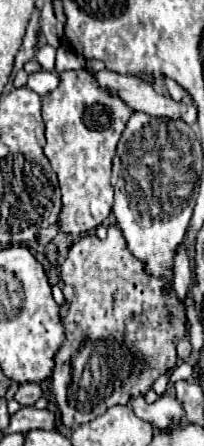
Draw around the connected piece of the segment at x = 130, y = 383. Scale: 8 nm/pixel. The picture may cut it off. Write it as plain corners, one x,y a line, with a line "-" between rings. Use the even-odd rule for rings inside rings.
109,225
109,235
103,241
95,235
75,241
61,265
61,279
73,287
75,295
69,303
69,313
63,319
65,343
55,355
51,381
55,403
61,413
61,425
73,429
93,421
113,405
127,405
129,399
137,395
145,397
151,385
177,365
175,347
187,335
187,317
185,305
179,301
175,289
169,287
169,295
165,295
165,283
153,279
153,275
141,267
141,261
129,251
117,225

